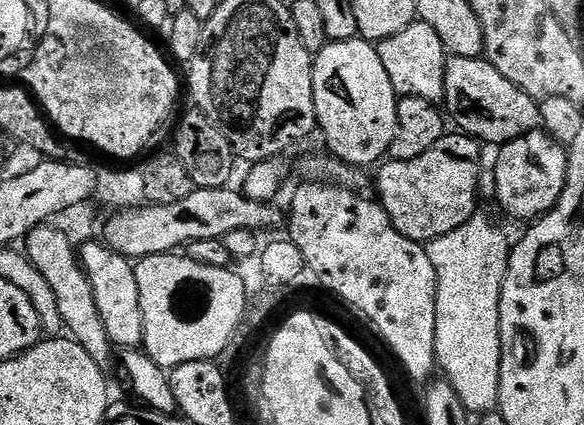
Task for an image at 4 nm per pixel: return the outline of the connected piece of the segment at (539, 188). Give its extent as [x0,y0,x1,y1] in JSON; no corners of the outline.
[494,131,567,223]

